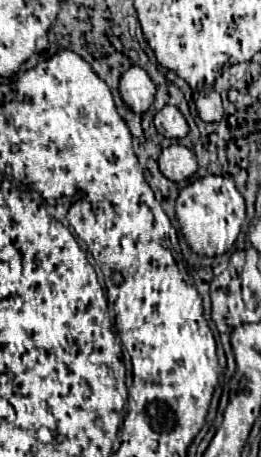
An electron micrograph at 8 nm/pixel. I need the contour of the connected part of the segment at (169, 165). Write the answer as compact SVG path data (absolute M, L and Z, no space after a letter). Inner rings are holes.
M171 144L165 148L159 156L159 168L163 176L167 176L173 182L187 180L197 172L197 158L193 150L181 146L181 144Z

